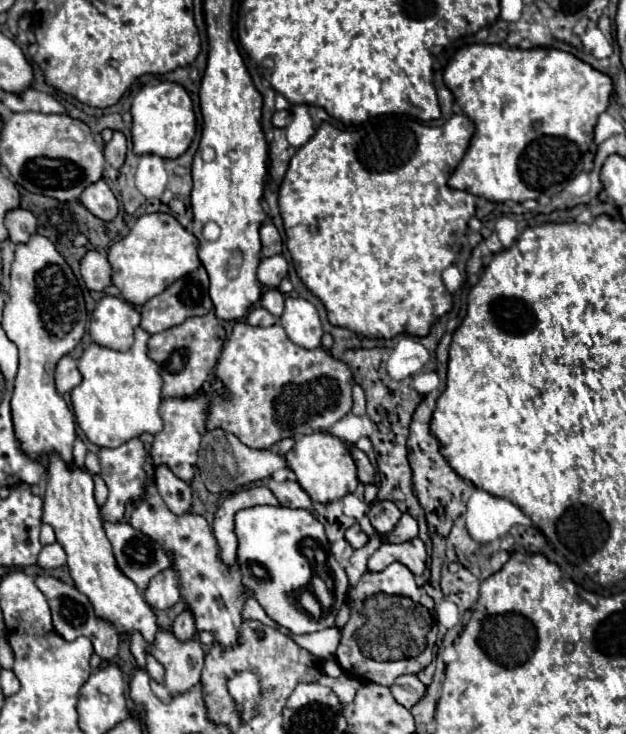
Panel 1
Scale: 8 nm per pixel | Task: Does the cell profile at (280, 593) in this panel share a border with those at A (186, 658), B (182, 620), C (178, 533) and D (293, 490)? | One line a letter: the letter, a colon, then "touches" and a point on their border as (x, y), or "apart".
A: apart
B: apart
C: touches (241, 580)
D: touches (298, 508)

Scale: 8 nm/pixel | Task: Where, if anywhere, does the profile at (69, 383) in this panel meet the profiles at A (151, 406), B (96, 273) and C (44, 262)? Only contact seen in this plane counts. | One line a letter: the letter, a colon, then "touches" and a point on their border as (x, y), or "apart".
A: touches (80, 374)
B: apart
C: touches (54, 377)

